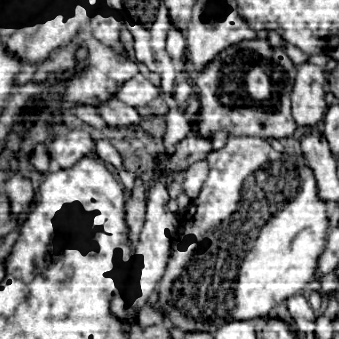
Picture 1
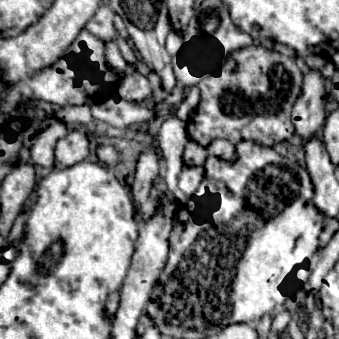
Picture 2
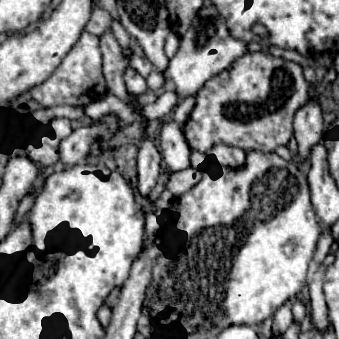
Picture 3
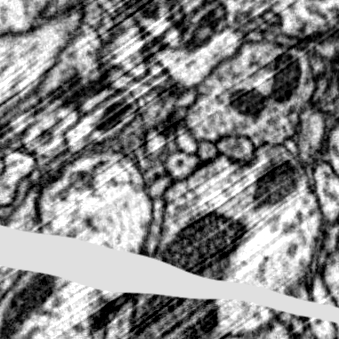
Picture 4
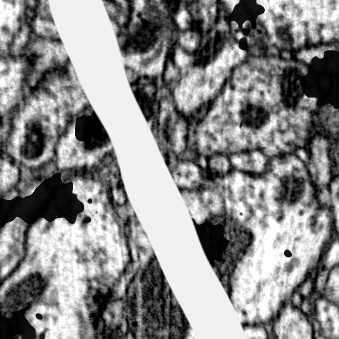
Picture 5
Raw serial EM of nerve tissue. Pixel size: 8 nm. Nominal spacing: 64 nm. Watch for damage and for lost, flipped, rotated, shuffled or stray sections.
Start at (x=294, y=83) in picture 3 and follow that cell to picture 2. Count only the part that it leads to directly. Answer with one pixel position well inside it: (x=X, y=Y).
(x=250, y=98)

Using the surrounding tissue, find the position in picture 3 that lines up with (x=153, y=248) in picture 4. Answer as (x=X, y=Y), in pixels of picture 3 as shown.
(x=148, y=266)

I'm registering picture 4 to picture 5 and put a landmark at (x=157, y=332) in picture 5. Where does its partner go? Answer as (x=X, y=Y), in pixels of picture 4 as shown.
(x=167, y=338)

